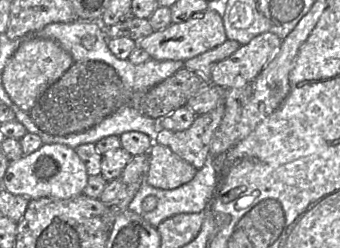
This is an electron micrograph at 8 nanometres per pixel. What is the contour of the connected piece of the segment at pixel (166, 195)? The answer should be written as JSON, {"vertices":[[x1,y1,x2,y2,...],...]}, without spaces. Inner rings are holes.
{"vertices":[[209,153,204,166,199,169,194,178,178,188,173,190,158,189,143,182,130,202,128,209,138,215,141,215,152,226,157,227,162,221,180,213,199,213,205,212,215,189,219,173,219,157],[146,197,156,197,157,206,153,210,143,209,143,201]]}

